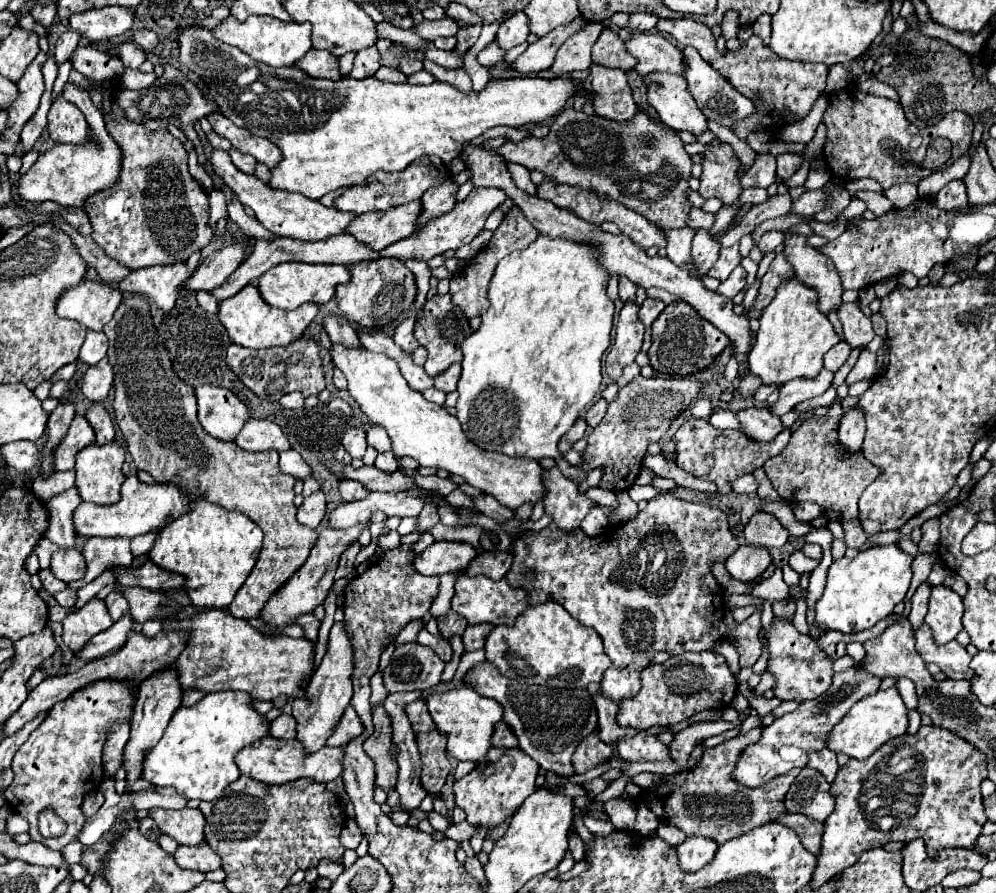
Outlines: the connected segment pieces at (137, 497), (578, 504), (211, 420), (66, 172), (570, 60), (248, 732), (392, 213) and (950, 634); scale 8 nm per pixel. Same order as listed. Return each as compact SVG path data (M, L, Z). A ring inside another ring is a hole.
M128 476L122 484L122 498L110 506L98 506L82 502L74 512L74 528L80 536L124 536L134 538L140 534L148 534L152 530L162 530L168 524L168 518L178 518L190 510L190 504L198 498L188 498L188 494L180 494L172 484L144 484L136 476Z
M556 466L550 468L548 474L544 474L544 480L548 482L548 494L544 496L546 514L552 514L554 524L558 524L562 530L578 528L588 510L592 506L598 506L598 502L580 496L578 484L566 478Z
M204 384L196 388L198 420L202 428L220 440L234 440L250 418L246 404L242 404L230 390Z
M66 82L64 86L64 98L78 106L88 120L90 128L90 138L84 146L74 146L74 144L56 144L54 148L46 150L40 154L40 158L32 164L32 168L18 178L18 196L24 202L58 202L64 206L78 206L82 208L86 198L92 196L94 192L100 192L104 188L110 188L118 174L120 174L120 160L122 160L122 150L116 146L112 136L108 136L102 112L96 110L96 106L90 100L90 94L72 82Z
M588 22L580 32L572 34L558 50L554 64L550 66L550 70L556 76L566 76L574 70L588 70L588 66L592 64L590 60L590 50L596 42L596 38L602 32L602 24L600 22Z
M232 690L206 694L194 706L180 706L174 712L160 742L152 750L144 752L140 778L152 786L172 786L188 798L214 800L240 776L234 764L234 754L256 738L266 736L268 726L270 724L264 716L252 708L252 696Z
M420 200L394 206L386 212L366 212L356 216L348 224L346 234L354 236L358 242L364 242L370 250L382 250L388 244L394 244L396 240L408 238L420 212Z
M934 586L930 594L926 624L934 630L936 644L948 644L962 630L962 598L946 586Z

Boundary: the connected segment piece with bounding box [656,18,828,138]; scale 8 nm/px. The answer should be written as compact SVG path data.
M690 18L660 20L656 28L660 32L670 34L682 46L694 46L714 70L718 70L728 82L732 82L732 86L738 92L742 92L744 96L754 100L754 104L756 104L754 114L732 124L732 130L738 138L746 138L752 132L770 132L772 134L776 128L782 128L786 124L806 118L808 112L812 110L816 98L822 94L822 90L826 86L828 66L780 58L778 54L772 54L772 50L768 50L768 46L764 46L762 40L756 36L752 36L750 40L746 40L742 44L742 52L732 52L732 50L720 52L716 48L712 30Z

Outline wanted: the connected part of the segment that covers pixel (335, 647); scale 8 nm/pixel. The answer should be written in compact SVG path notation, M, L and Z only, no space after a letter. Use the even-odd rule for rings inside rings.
M336 622L330 630L330 642L328 642L328 652L314 672L310 686L308 686L308 698L306 700L294 700L292 702L292 716L296 720L296 740L302 742L304 750L316 752L326 744L326 738L332 734L336 722L344 714L346 706L352 700L352 644L348 634L344 632L344 624Z

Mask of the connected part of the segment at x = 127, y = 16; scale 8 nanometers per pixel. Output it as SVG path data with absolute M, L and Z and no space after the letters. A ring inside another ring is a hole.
M104 6L92 8L82 14L70 16L70 28L78 30L90 42L108 42L132 28L136 10L124 6Z

